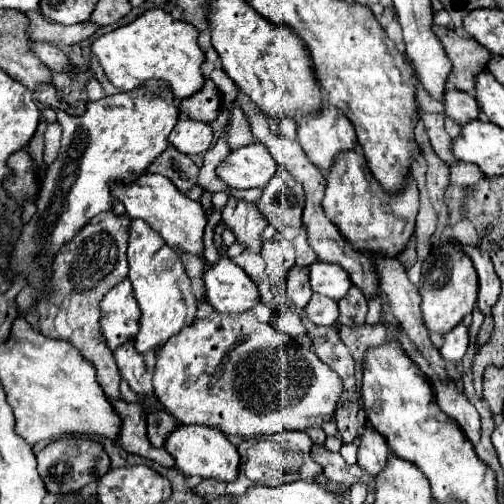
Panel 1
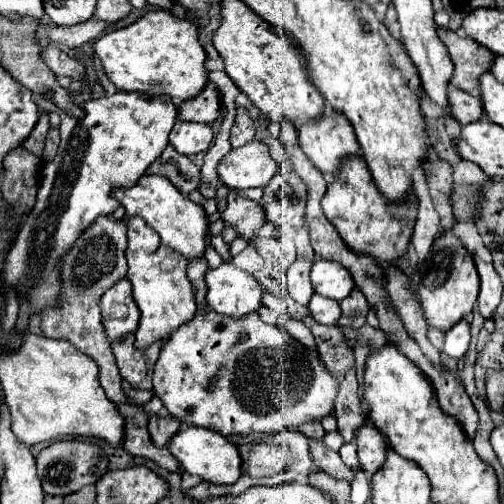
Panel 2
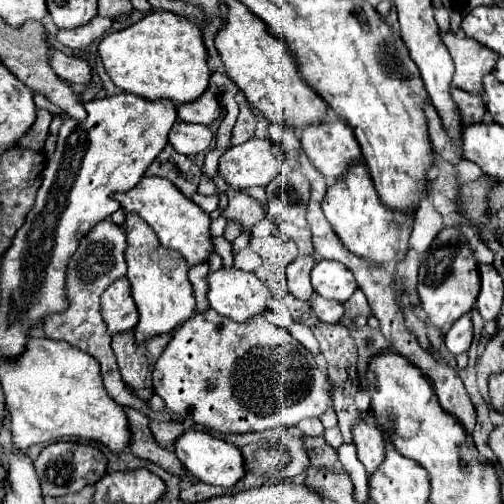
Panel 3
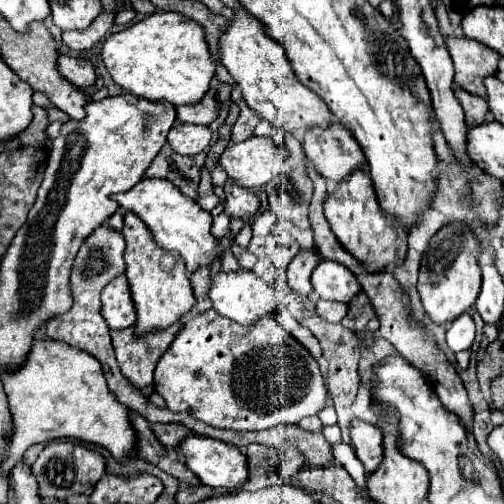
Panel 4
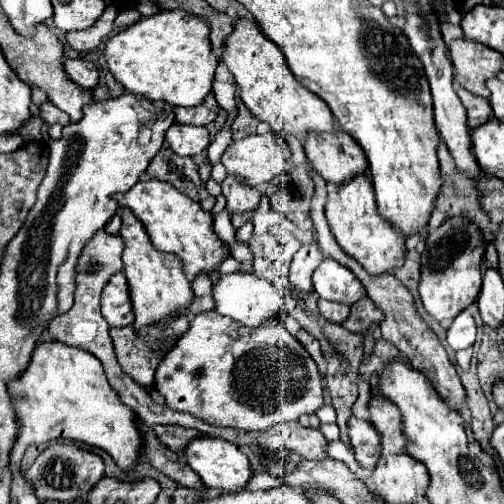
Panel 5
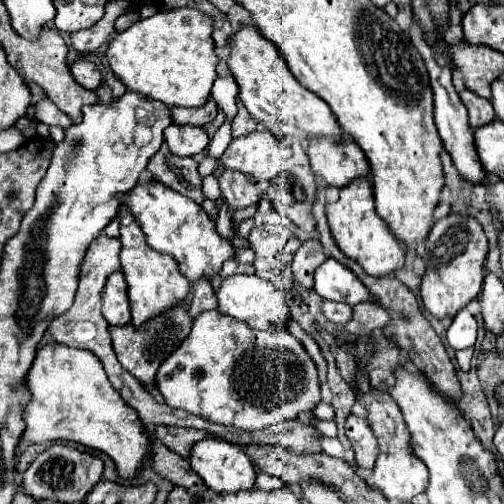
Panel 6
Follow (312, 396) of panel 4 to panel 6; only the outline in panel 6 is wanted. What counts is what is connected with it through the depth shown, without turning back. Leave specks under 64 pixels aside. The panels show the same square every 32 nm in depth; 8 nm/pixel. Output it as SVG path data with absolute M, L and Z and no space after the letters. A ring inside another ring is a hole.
M208 310L194 318L188 340L184 340L180 348L172 352L172 356L168 356L158 368L156 386L168 406L182 408L208 422L234 426L240 430L262 430L282 420L294 420L298 412L310 412L320 402L316 366L304 346L286 328L276 332L260 332L240 320L234 320L232 316L220 314L218 310Z

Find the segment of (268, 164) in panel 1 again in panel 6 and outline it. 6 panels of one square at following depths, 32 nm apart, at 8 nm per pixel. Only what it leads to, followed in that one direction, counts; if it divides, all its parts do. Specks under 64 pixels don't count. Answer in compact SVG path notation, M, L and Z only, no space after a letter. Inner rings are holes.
M252 132L230 142L222 154L222 162L230 170L250 174L256 182L272 180L282 170L290 156L290 148L278 142L270 132Z

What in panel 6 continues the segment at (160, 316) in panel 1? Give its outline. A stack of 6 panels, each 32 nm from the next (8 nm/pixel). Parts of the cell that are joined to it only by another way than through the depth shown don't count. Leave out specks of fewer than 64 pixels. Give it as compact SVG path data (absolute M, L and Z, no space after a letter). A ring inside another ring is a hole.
M120 204L118 222L120 222L120 242L122 242L120 264L122 264L122 274L126 278L126 284L128 284L132 326L140 328L144 320L158 316L160 312L164 312L166 308L182 300L188 300L190 284L188 280L184 280L184 276L180 276L180 270L176 268L176 260L172 260L172 256L164 256L148 248L148 244L144 244L144 234L140 232L140 228L136 228L134 218L128 216L128 210L124 208L124 204Z

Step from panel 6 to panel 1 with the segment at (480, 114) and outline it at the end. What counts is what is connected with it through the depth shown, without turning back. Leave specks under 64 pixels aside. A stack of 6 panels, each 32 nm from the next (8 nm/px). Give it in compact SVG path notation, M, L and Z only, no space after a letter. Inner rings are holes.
M446 90L446 102L444 102L446 116L456 120L458 124L468 124L476 118L480 118L480 106L474 96L462 90Z

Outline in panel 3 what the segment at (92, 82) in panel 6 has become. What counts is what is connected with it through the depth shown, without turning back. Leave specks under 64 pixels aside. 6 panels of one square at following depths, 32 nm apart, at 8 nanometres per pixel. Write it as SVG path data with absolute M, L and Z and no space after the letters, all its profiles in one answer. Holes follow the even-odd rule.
M52 50L50 64L58 72L58 76L70 84L90 84L92 82L92 68L82 58L66 56L60 50Z

